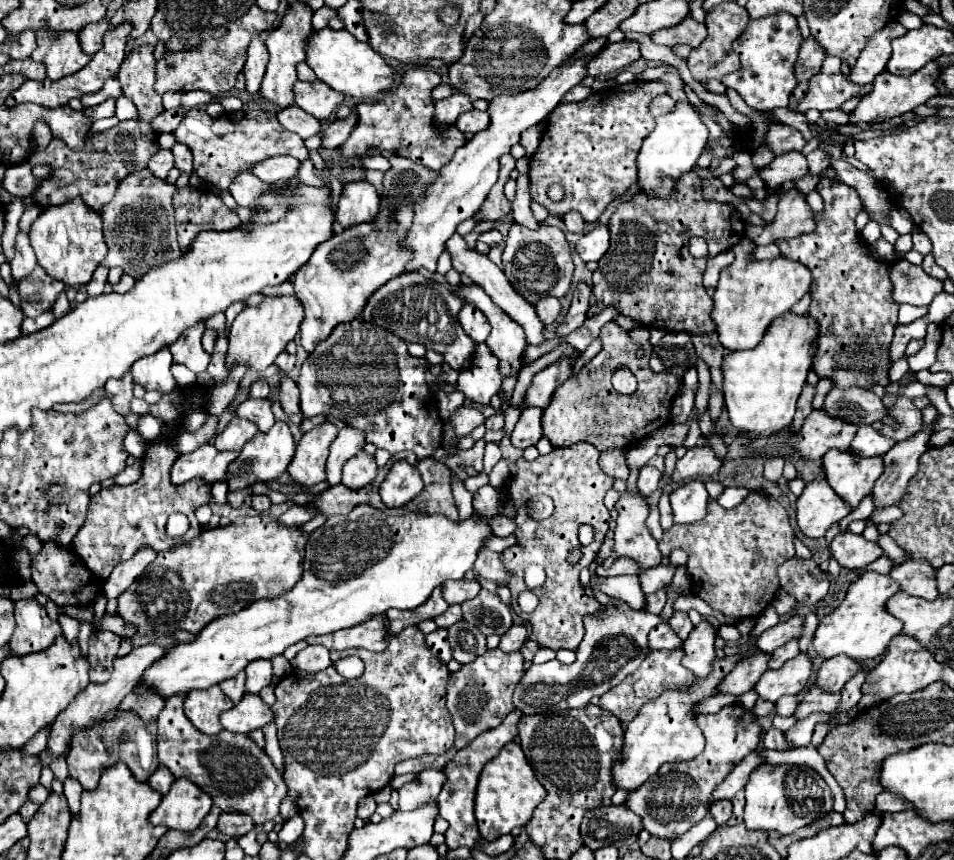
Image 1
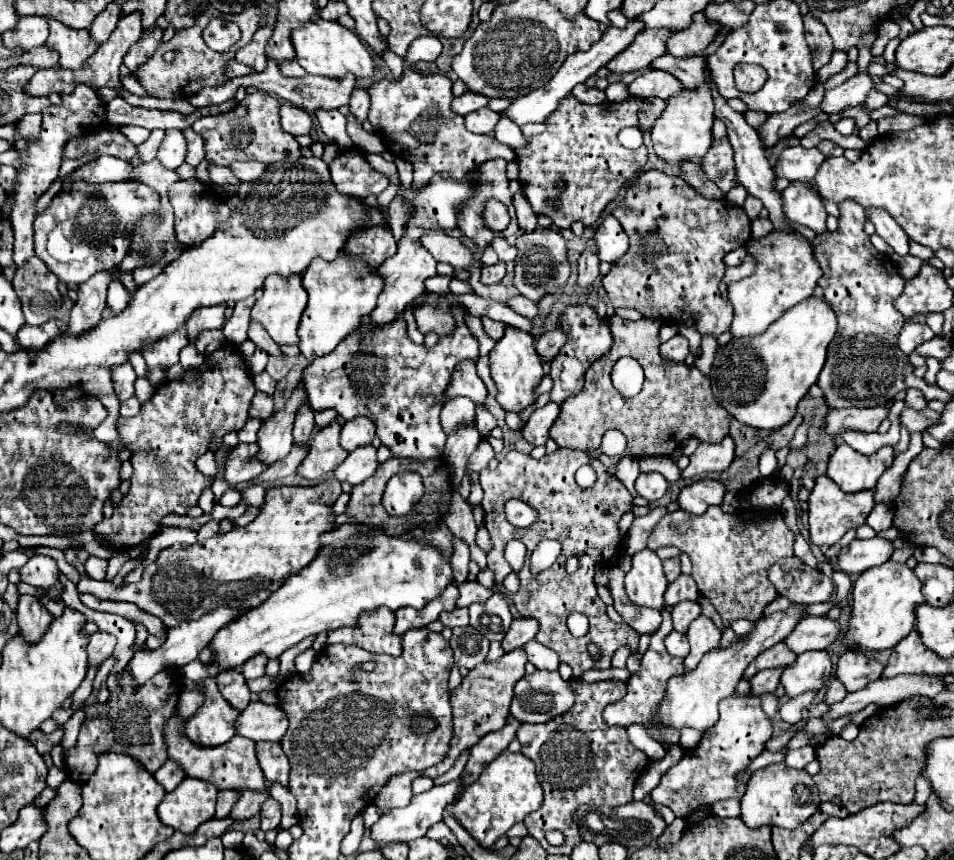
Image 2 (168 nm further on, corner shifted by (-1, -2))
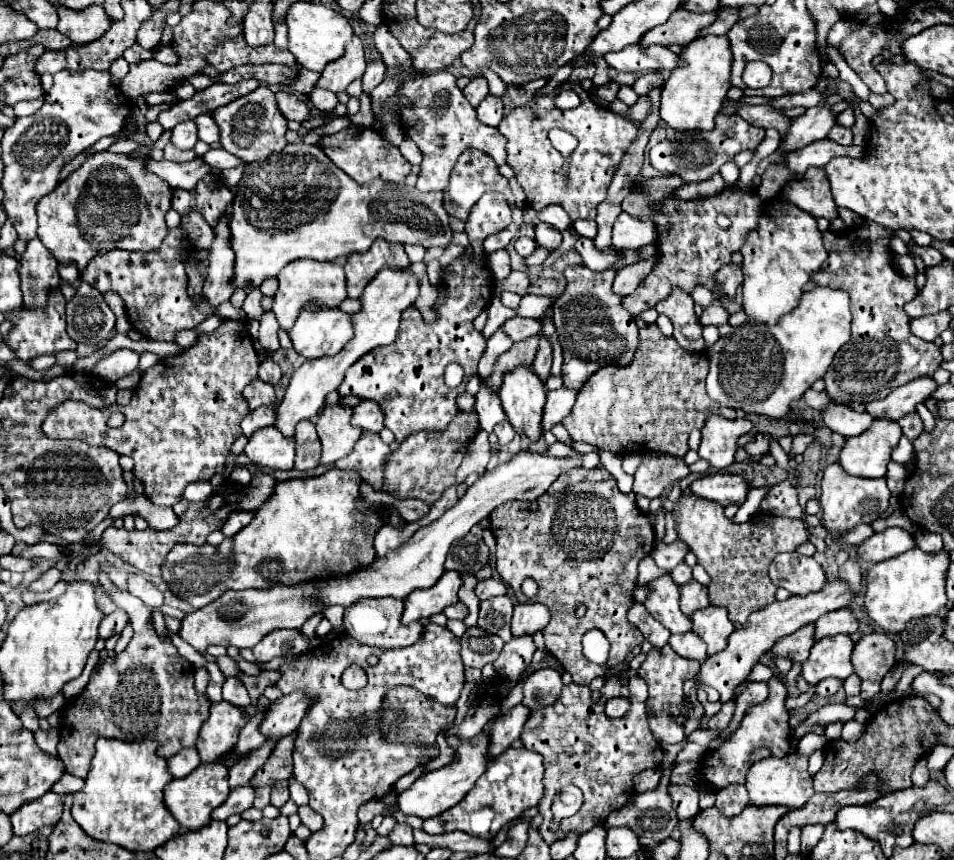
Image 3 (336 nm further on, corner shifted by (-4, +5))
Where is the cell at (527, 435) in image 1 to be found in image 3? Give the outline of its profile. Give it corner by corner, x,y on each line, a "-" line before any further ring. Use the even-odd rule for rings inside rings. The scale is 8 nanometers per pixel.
559,388
553,392
547,392
547,404
545,404
545,412
543,412
543,428
551,430
555,424
559,424
573,408
575,404
575,396
577,392
569,390
569,388

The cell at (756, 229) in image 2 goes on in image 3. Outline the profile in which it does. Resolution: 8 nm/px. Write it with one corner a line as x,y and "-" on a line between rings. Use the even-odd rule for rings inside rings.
809,168
799,182
789,182
779,198
783,202
791,202
797,208
809,212
815,218
837,218
837,206
831,196
829,180
823,168

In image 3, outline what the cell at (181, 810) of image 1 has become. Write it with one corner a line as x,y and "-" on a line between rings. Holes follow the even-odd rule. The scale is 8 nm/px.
201,764
189,776
171,780
165,786
165,804
171,810
171,814
179,820
179,824
187,830
209,826
211,812
217,806
221,806
227,800
227,796
229,796
229,784
227,784
227,768
223,764

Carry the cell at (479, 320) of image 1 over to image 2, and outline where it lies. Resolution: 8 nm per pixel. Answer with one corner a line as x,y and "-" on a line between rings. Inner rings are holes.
482,317
482,325
484,325
484,331
490,339
498,341
502,335
504,335
504,323
498,323
498,321
492,321
488,317

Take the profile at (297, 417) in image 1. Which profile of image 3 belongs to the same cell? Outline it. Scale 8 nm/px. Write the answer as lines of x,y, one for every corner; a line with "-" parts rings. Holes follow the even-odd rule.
299,422
295,430
295,442
297,442
297,458
295,468
297,470
313,470
319,466
321,458
321,442
315,432
313,422

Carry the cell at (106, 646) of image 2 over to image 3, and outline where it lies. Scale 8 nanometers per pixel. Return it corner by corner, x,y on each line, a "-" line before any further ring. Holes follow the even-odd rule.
115,610
115,612
111,612
111,614
107,614
107,616
103,618
103,622
101,622
101,626
99,626
99,636
101,636
103,640
107,640
107,638
113,636
113,634
121,634
127,622
129,622
127,612
125,612
125,610

